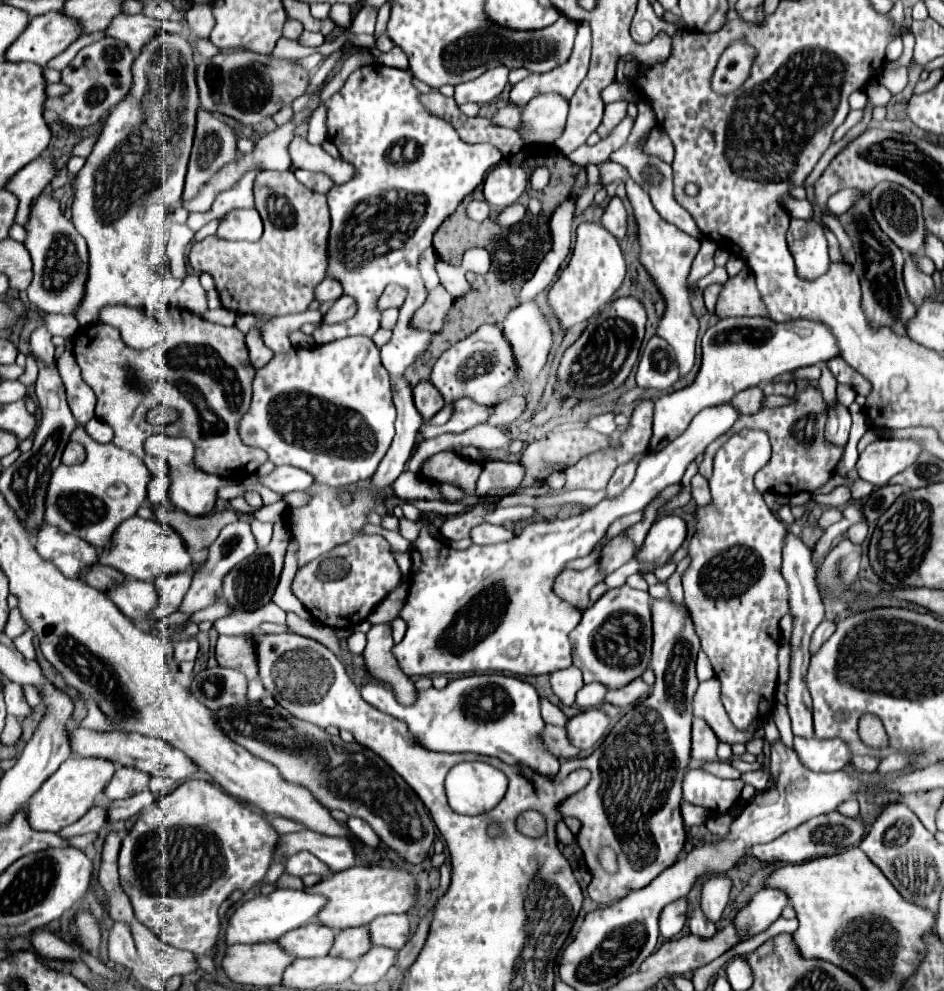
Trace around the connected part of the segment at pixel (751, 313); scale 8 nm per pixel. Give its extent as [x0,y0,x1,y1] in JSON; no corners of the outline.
[716,267,770,318]

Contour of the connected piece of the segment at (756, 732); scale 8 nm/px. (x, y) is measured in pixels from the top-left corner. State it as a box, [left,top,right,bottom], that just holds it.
[692,677,764,743]

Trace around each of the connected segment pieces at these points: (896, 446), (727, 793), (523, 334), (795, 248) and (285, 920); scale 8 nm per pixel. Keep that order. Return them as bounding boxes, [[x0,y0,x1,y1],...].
[[856,439,920,487],[682,769,744,813],[502,301,554,381],[788,219,830,279],[226,889,326,943]]

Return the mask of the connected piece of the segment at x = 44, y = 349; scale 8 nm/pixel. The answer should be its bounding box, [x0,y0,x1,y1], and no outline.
[30,327,56,365]

